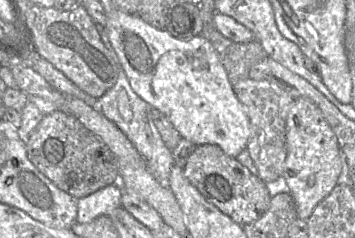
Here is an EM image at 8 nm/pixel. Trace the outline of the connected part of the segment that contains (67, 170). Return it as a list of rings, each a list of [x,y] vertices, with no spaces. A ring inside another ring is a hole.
[[[59,110],[45,115],[25,138],[29,161],[55,186],[75,199],[87,197],[115,183],[118,175],[116,157],[74,116]]]

